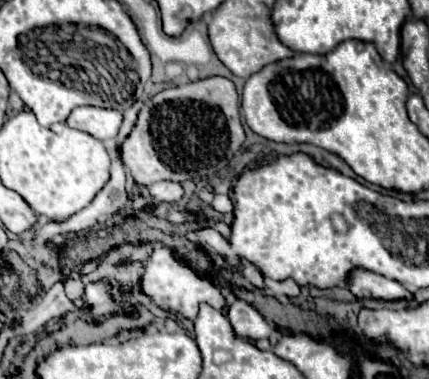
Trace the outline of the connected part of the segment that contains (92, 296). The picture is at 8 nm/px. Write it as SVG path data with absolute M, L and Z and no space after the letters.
M102 279L102 281L94 281L94 285L86 285L84 291L84 305L82 305L82 313L86 315L88 321L106 321L112 315L130 315L130 317L138 317L138 309L126 301L118 301L112 297L110 293L110 281Z

